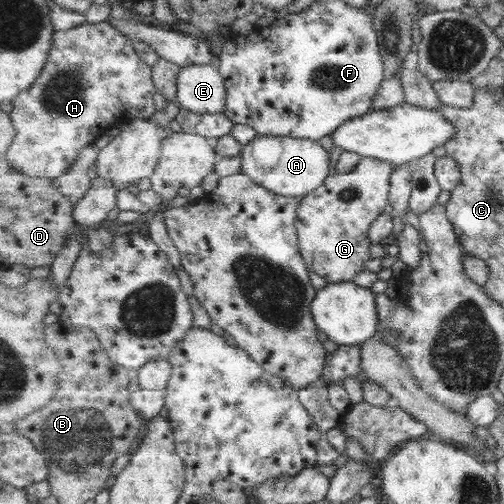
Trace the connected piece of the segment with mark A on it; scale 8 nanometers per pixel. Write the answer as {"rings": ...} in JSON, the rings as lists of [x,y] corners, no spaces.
{"rings":[[[258,135],[250,144],[244,146],[243,153],[240,156],[243,158],[242,173],[280,196],[303,198],[322,188],[331,176],[331,154],[319,142],[307,138],[277,136],[271,140],[267,135]]]}

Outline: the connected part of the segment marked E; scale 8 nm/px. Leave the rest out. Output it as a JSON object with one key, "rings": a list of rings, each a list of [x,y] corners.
{"rings":[[[217,65],[178,68],[176,100],[180,107],[199,114],[227,113],[227,87]]]}

